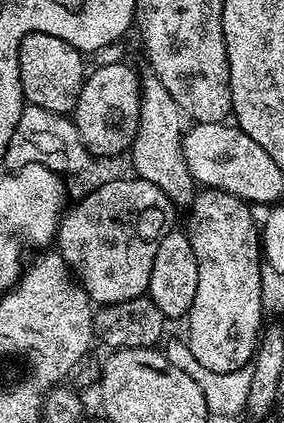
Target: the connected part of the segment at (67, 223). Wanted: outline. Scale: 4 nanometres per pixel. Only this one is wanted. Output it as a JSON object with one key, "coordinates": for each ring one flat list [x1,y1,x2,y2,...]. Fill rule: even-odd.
{"coordinates":[[129,178,130,180,110,180,99,188,94,188,83,200,78,200,63,211,58,221,60,251,67,268,74,273,79,284,92,294,95,305,128,303,137,296,147,295,150,287,150,260,156,254,158,232,158,212,154,207,167,207,165,194,152,186,152,182]]}

